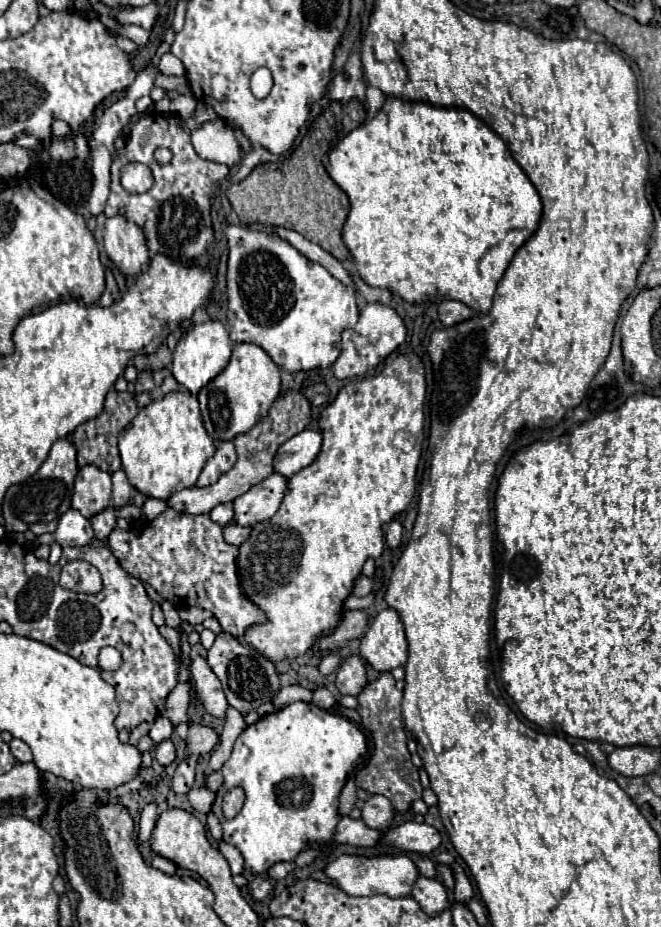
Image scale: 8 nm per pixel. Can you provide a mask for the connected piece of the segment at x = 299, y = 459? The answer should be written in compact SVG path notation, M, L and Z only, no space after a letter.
M306 429L296 433L292 439L288 439L278 447L274 459L274 471L284 477L292 477L294 473L298 473L316 459L316 455L320 453L320 443L322 437L318 431Z

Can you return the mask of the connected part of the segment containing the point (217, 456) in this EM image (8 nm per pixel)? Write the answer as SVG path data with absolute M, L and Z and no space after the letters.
M224 441L218 445L216 453L208 459L208 463L204 465L200 477L198 477L198 483L196 487L206 487L206 485L212 485L218 481L220 475L224 475L226 471L230 471L236 463L236 449L234 449L234 443L232 441Z

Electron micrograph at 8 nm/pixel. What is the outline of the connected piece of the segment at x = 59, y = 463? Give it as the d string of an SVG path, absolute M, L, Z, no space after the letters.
M58 439L40 469L26 479L20 485L14 485L6 491L4 503L2 503L2 515L4 515L4 527L6 533L24 533L32 531L36 537L44 533L56 531L56 523L60 521L60 515L70 509L70 497L72 497L72 483L76 477L78 465L76 465L76 449L68 439Z

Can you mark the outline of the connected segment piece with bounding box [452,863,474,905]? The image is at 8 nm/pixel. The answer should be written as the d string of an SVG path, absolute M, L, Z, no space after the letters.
M454 863L452 869L454 869L454 877L456 877L454 901L456 901L456 903L464 903L464 905L468 905L470 899L472 899L472 895L474 895L474 893L472 893L472 885L470 885L466 873L462 871L462 867L460 867L458 863Z

